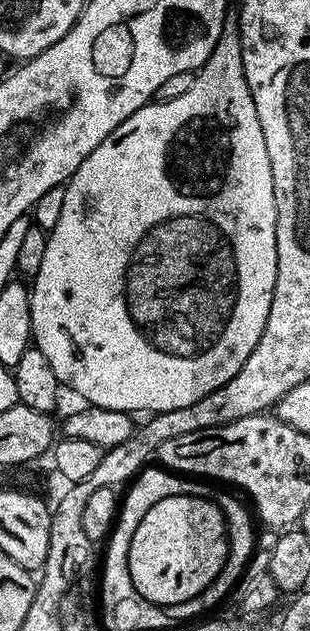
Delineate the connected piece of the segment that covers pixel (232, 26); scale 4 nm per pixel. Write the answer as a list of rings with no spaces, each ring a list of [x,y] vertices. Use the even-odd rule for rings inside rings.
[[[229,18],[229,19],[227,19],[227,20],[226,20],[226,21],[225,21],[225,22],[224,22],[224,24],[223,24],[223,33],[222,33],[222,34],[221,34],[221,38],[220,38],[220,39],[219,39],[219,41],[218,41],[218,42],[217,42],[217,46],[216,46],[216,47],[215,47],[215,49],[214,49],[214,50],[213,50],[213,54],[209,54],[209,58],[208,58],[208,59],[207,59],[207,60],[206,60],[206,62],[204,62],[204,64],[203,64],[203,65],[201,65],[201,67],[200,67],[200,68],[199,68],[199,69],[197,69],[197,71],[196,71],[196,72],[195,72],[195,81],[194,81],[194,82],[193,82],[193,86],[189,86],[189,90],[185,90],[185,94],[181,94],[181,98],[173,98],[173,99],[172,99],[172,100],[159,100],[159,101],[158,101],[158,102],[148,102],[148,104],[147,104],[147,105],[146,105],[146,106],[144,106],[144,108],[139,108],[139,109],[138,109],[138,110],[136,110],[136,112],[135,112],[135,113],[134,113],[134,114],[132,114],[132,116],[130,116],[130,117],[129,117],[129,118],[125,118],[125,119],[124,119],[124,120],[123,120],[123,121],[121,121],[121,123],[119,123],[119,124],[118,124],[118,125],[117,125],[117,126],[116,126],[116,128],[114,128],[114,130],[113,130],[113,131],[112,131],[112,132],[110,132],[110,133],[109,133],[109,135],[108,135],[108,136],[106,136],[106,138],[105,138],[105,139],[104,139],[104,140],[103,140],[103,141],[102,141],[102,142],[101,142],[101,143],[100,143],[100,144],[99,144],[99,145],[98,145],[98,146],[97,146],[97,150],[93,150],[93,151],[92,151],[92,152],[90,152],[90,154],[89,154],[89,155],[88,155],[88,156],[87,156],[87,157],[86,157],[86,158],[85,158],[85,162],[81,162],[81,166],[80,166],[80,167],[79,167],[79,169],[78,169],[78,170],[77,170],[77,171],[76,171],[76,172],[75,172],[75,173],[74,173],[74,174],[72,174],[72,175],[71,175],[71,179],[70,179],[70,180],[68,180],[68,181],[67,181],[67,183],[66,183],[66,185],[65,185],[65,206],[61,206],[61,218],[60,218],[60,219],[59,219],[59,221],[58,221],[58,222],[57,222],[57,226],[56,226],[56,227],[55,227],[55,229],[54,229],[54,230],[52,230],[52,231],[51,231],[51,233],[49,233],[49,235],[48,235],[48,238],[47,238],[47,245],[46,245],[46,246],[45,246],[45,258],[41,258],[41,264],[42,264],[42,268],[39,268],[39,269],[38,269],[38,270],[37,270],[37,274],[36,274],[36,275],[35,275],[35,276],[34,276],[34,278],[33,278],[33,323],[32,323],[32,325],[31,325],[31,334],[32,334],[32,337],[33,337],[33,344],[34,344],[34,347],[36,347],[36,348],[39,348],[39,349],[40,349],[40,350],[41,350],[41,354],[45,354],[45,358],[49,358],[49,366],[53,366],[53,374],[54,374],[54,375],[55,375],[55,376],[56,376],[56,378],[58,378],[58,380],[59,380],[59,383],[60,383],[60,385],[62,385],[62,387],[63,387],[63,388],[64,388],[64,389],[67,389],[67,388],[72,388],[72,390],[73,390],[73,391],[75,391],[75,392],[76,392],[76,394],[77,394],[77,395],[79,395],[79,396],[80,396],[80,398],[81,398],[81,399],[83,399],[83,400],[80,400],[80,401],[83,401],[83,402],[86,402],[86,403],[87,403],[87,404],[88,404],[88,405],[91,405],[91,406],[94,406],[94,407],[97,407],[97,408],[108,408],[108,409],[109,409],[109,410],[117,410],[117,411],[118,411],[118,412],[126,412],[126,413],[128,413],[128,414],[136,414],[136,413],[135,413],[135,412],[143,412],[143,413],[142,413],[142,414],[154,414],[154,413],[157,413],[157,412],[164,412],[164,411],[165,411],[165,410],[177,410],[177,409],[178,409],[178,408],[180,408],[180,407],[181,407],[181,406],[193,406],[193,405],[194,405],[194,404],[195,404],[195,403],[196,403],[196,402],[198,402],[198,401],[199,401],[199,400],[200,400],[200,399],[201,399],[201,398],[205,398],[205,397],[206,397],[206,396],[207,396],[207,395],[209,395],[209,393],[211,393],[211,392],[216,392],[216,391],[217,391],[217,390],[218,390],[218,389],[219,389],[219,386],[220,386],[220,384],[224,384],[224,383],[225,383],[225,382],[229,382],[229,378],[233,378],[233,377],[234,377],[234,376],[236,376],[236,375],[237,375],[237,373],[238,373],[238,372],[239,372],[239,371],[240,371],[240,370],[241,370],[241,366],[242,366],[242,365],[243,365],[243,360],[244,360],[244,359],[245,359],[245,358],[249,358],[249,354],[250,354],[250,353],[251,353],[251,351],[252,351],[252,350],[253,350],[253,346],[257,346],[257,338],[258,338],[258,337],[259,337],[259,335],[260,335],[260,334],[261,334],[261,330],[265,330],[265,322],[266,322],[266,321],[267,321],[267,306],[268,306],[268,305],[269,305],[269,304],[271,304],[271,303],[272,303],[272,302],[273,302],[273,290],[274,290],[274,289],[275,289],[275,283],[276,283],[276,282],[277,282],[277,234],[276,234],[276,233],[275,233],[275,227],[276,227],[276,226],[277,226],[277,206],[276,206],[276,205],[275,205],[275,191],[274,191],[274,190],[273,190],[273,170],[272,170],[272,169],[271,169],[271,167],[270,167],[270,166],[269,166],[269,150],[265,150],[265,134],[261,134],[261,122],[260,122],[260,121],[259,121],[259,119],[258,119],[258,118],[257,118],[257,106],[253,106],[253,94],[252,94],[252,93],[251,93],[251,91],[250,91],[250,90],[249,90],[249,86],[248,86],[248,85],[247,85],[247,79],[246,79],[246,78],[245,78],[245,66],[244,66],[244,65],[243,65],[243,47],[242,47],[242,46],[241,46],[241,42],[240,42],[240,41],[239,41],[239,33],[238,33],[238,30],[239,30],[239,21],[238,21],[238,19],[235,19],[235,18]]]

